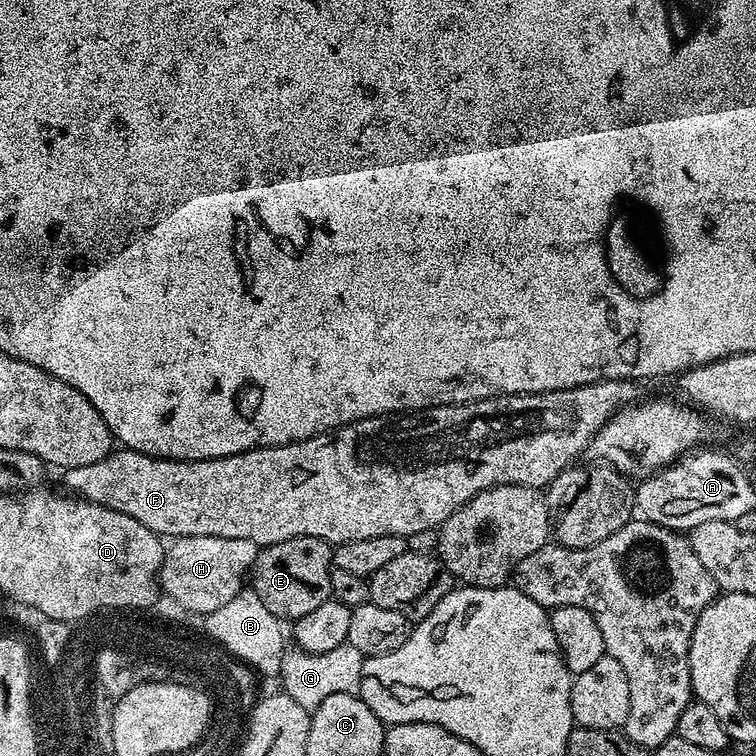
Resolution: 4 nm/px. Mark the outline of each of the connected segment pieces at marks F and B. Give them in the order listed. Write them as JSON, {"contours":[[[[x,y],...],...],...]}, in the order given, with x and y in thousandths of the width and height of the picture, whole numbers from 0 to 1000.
{"contours":[[[[787,503],[783,508],[765,511],[754,516],[730,519],[694,519],[692,524],[649,524],[647,529],[626,529],[623,534],[587,534],[582,540],[565,538],[549,548],[529,548],[504,550],[493,548],[489,553],[459,561],[437,571],[413,577],[409,582],[394,582],[390,587],[368,587],[358,593],[337,593],[320,601],[310,601],[287,608],[214,608],[194,603],[192,598],[180,598],[176,593],[155,591],[135,611],[123,611],[119,616],[103,616],[89,620],[83,626],[85,640],[91,652],[124,664],[136,672],[156,675],[161,680],[172,680],[177,690],[188,690],[200,704],[213,712],[234,712],[249,708],[286,708],[288,712],[331,713],[340,722],[373,717],[390,709],[414,709],[430,714],[433,720],[456,720],[464,714],[479,712],[500,712],[501,709],[533,709],[553,706],[553,701],[577,701],[595,685],[622,659],[627,659],[638,648],[684,640],[697,646],[724,647],[730,634],[739,624],[758,618],[771,598],[779,597],[783,582],[796,569],[796,563],[813,545],[831,536],[843,533],[843,504],[839,503]]],[[[321,778],[283,810],[271,813],[270,833],[294,845],[299,861],[336,885],[343,893],[366,896],[372,888],[378,853],[376,853],[374,824],[353,807],[339,782]]]]}

